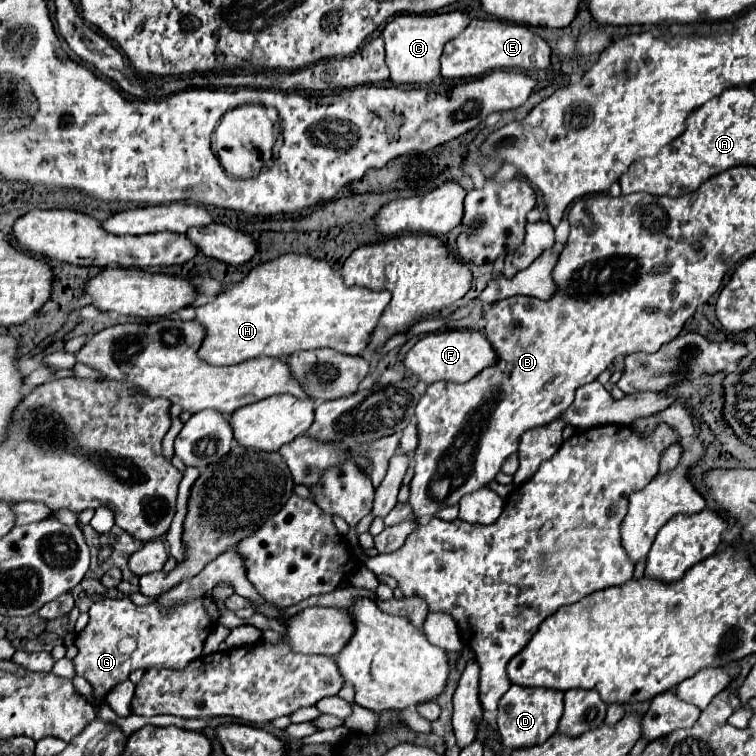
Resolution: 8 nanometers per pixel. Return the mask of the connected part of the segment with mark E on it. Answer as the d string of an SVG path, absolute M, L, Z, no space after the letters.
M471 20L471 24L451 42L445 44L441 56L441 76L443 78L467 78L467 76L483 76L485 72L499 68L547 68L551 60L549 44L527 26L509 24L501 20Z

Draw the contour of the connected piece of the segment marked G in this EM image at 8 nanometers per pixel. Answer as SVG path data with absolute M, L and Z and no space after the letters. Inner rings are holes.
M127 596L97 600L89 608L89 624L75 640L79 654L73 658L73 664L77 676L83 676L95 688L95 698L105 698L113 686L127 680L137 668L183 668L201 656L213 624L203 608L203 598L179 604L165 614L159 608L157 602L135 606Z

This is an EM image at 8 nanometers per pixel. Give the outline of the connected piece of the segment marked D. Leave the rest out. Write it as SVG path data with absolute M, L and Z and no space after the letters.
M513 684L511 690L499 700L497 712L497 730L507 750L535 746L555 734L557 722L563 714L563 692L551 688L523 688Z

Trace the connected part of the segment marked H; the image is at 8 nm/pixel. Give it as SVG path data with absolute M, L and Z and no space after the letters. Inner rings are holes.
M285 254L277 260L255 266L239 284L229 286L211 304L197 308L197 322L205 328L205 340L199 348L199 358L213 366L231 366L259 356L287 358L299 350L331 348L341 354L359 356L369 346L371 334L387 308L391 294L373 292L363 286L345 286L343 278L325 262L301 254Z

